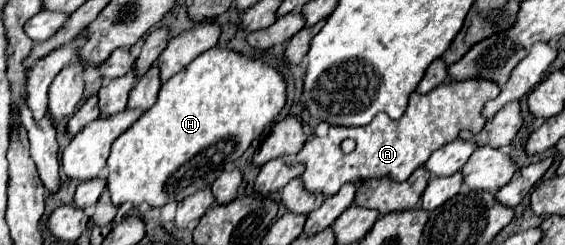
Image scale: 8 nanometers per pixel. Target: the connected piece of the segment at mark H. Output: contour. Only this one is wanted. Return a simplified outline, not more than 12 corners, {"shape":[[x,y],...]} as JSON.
{"shape":[[209,49],[111,145],[111,201],[211,185],[283,109],[277,67]]}

